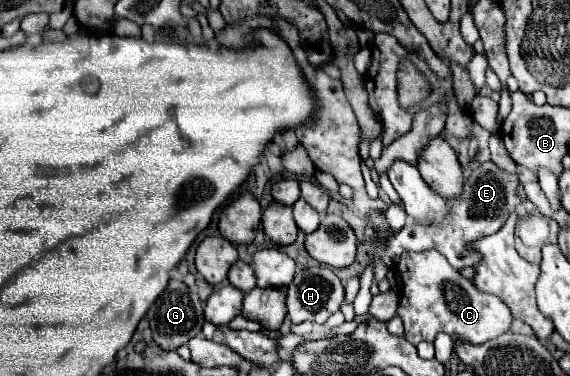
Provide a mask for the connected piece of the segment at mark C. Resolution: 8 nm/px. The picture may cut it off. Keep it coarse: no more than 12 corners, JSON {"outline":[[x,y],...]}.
{"outline":[[437,250],[397,260],[411,344],[485,344],[511,328]]}

